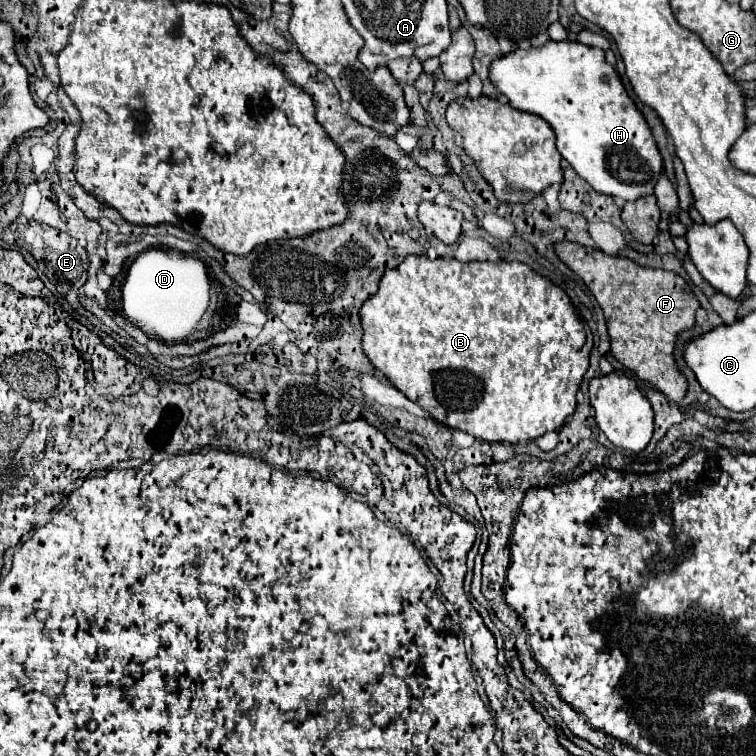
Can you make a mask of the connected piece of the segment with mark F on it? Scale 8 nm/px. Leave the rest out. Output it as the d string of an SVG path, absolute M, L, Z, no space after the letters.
M571 241L557 243L555 251L561 261L583 279L601 305L611 337L611 355L639 379L651 383L671 401L679 403L689 383L675 363L673 351L679 333L693 329L695 311L699 309L699 301L689 283L671 271L641 267L627 257L611 257L599 249Z

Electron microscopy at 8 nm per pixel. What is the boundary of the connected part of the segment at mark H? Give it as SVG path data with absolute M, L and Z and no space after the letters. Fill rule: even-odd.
M569 39L561 43L549 41L539 49L517 49L501 59L495 59L489 77L497 89L507 95L511 107L535 113L553 127L559 153L571 163L581 179L595 187L595 191L607 193L611 197L621 197L623 201L637 201L639 197L653 193L653 187L663 173L663 157L645 117L627 95L619 75L605 61L605 53L601 49L587 47Z

